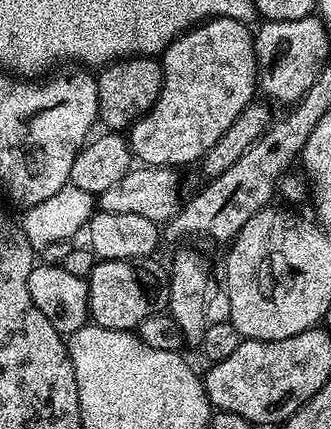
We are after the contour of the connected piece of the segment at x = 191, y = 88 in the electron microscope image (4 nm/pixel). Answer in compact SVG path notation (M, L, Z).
M219 16L216 20L206 20L203 24L198 24L194 28L188 29L183 36L173 40L172 44L162 54L162 63L164 66L164 81L162 82L162 90L158 94L158 102L154 102L154 106L142 119L132 125L127 133L126 139L131 145L133 157L141 165L152 165L154 167L171 168L179 166L178 164L192 164L203 161L204 156L210 150L210 146L214 146L214 142L218 142L218 138L222 138L222 134L226 134L226 130L230 130L230 122L234 122L234 118L238 118L238 114L242 114L242 110L246 110L248 104L253 103L254 97L258 92L258 69L256 66L256 45L254 43L253 33L248 32L249 25L243 20L231 20L230 18L222 18Z

